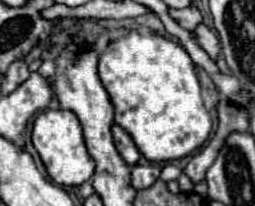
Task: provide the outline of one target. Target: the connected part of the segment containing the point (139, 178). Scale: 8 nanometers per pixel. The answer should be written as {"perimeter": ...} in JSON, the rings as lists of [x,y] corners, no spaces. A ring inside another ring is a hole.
{"perimeter":[[[138,164],[132,168],[132,186],[136,190],[152,186],[152,182],[156,182],[158,178],[160,178],[160,168],[156,164],[146,164],[146,166]]]}

